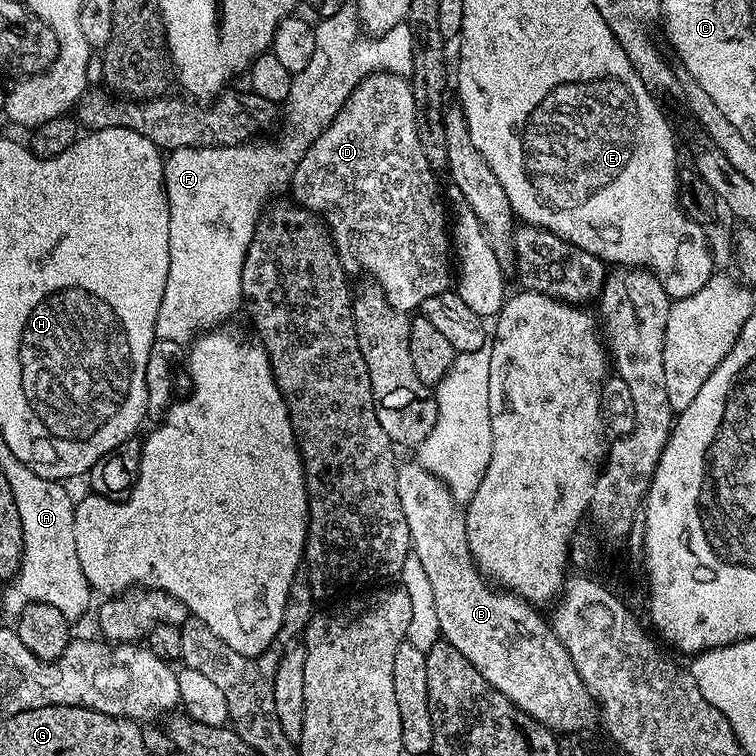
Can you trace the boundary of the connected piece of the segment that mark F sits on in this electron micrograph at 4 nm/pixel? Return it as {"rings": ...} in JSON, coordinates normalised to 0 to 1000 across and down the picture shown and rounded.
{"rings":[[[456,3],[452,13],[447,13],[447,19],[440,21],[430,21],[417,33],[418,49],[415,50],[415,71],[410,71],[410,82],[405,82],[405,93],[390,97],[386,102],[386,112],[384,114],[384,124],[381,131],[373,138],[373,159],[381,163],[381,171],[376,175],[376,185],[370,185],[366,190],[344,190],[349,188],[329,188],[327,190],[311,190],[310,193],[294,193],[292,196],[229,196],[221,202],[222,212],[216,213],[217,220],[217,250],[220,251],[220,262],[225,272],[225,362],[220,362],[220,384],[214,389],[214,405],[209,405],[209,426],[206,427],[206,448],[209,450],[237,450],[249,452],[261,442],[279,437],[300,425],[312,407],[313,410],[320,402],[320,347],[325,347],[325,331],[331,325],[331,320],[336,312],[339,296],[344,292],[349,283],[352,271],[361,263],[365,249],[370,249],[385,239],[389,225],[394,220],[394,214],[402,206],[402,200],[411,193],[421,183],[421,177],[426,177],[426,172],[431,172],[431,167],[437,167],[437,161],[442,161],[442,156],[452,146],[452,140],[463,130],[463,124],[495,95],[519,95],[522,101],[536,103],[545,99],[545,62],[548,61],[548,50],[545,41],[538,29],[520,34],[517,40],[511,40],[511,45],[504,48],[489,48],[483,45],[476,36],[476,21],[471,16],[470,4]]]}

